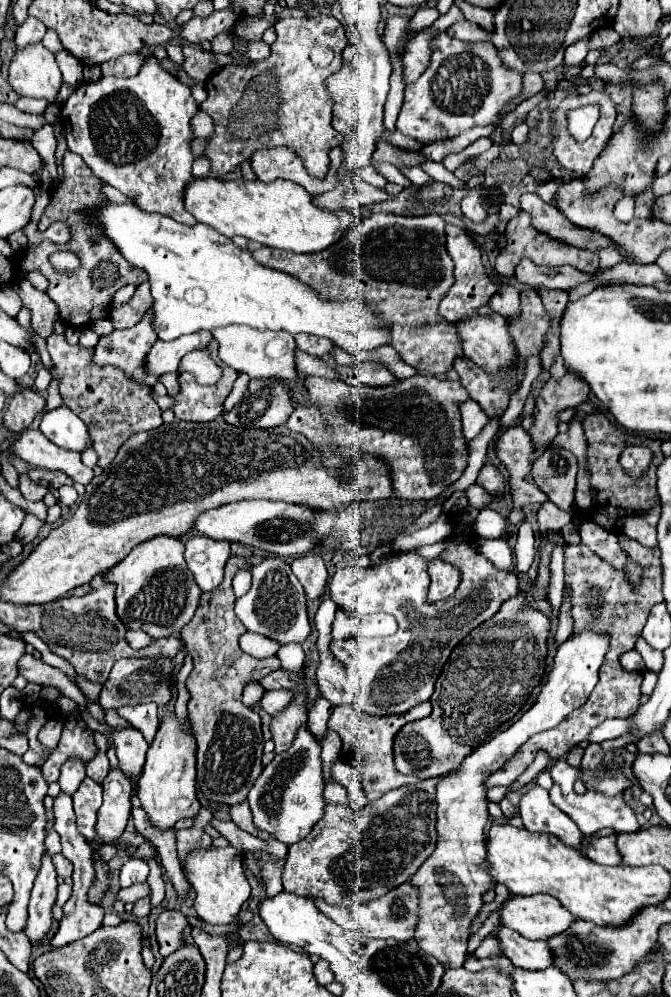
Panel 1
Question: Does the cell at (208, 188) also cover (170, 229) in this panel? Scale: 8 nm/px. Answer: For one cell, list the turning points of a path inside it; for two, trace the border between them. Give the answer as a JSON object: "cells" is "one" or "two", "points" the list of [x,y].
{"cells":"two","points":[[197,223],[207,224],[208,226],[211,226],[212,228],[218,230],[218,232],[221,232],[224,236],[226,236],[226,238],[232,239]]}

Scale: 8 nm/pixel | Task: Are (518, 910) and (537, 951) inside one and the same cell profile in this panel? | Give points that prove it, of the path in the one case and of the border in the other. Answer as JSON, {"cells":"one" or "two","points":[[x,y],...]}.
{"cells":"two","points":[[501,925],[504,925],[506,928],[511,928],[516,932],[519,932],[519,935],[524,936],[524,938],[527,938],[528,940],[548,941]]}

